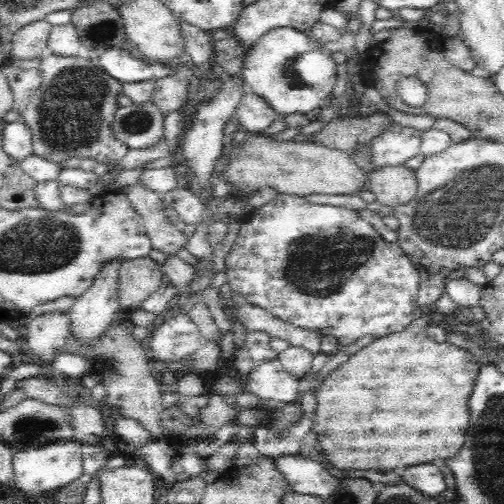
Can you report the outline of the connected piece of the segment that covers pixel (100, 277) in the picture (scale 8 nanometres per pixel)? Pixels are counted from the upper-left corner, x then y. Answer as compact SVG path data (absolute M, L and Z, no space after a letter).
M110 258L100 266L94 282L84 290L84 294L77 297L76 304L71 307L70 320L71 332L81 342L92 342L96 336L102 336L104 330L110 326L112 318L121 314L119 305L118 282L119 273L125 260L123 258Z

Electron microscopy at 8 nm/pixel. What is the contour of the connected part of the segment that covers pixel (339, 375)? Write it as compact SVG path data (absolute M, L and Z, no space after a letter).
M412 332L412 346L422 346L422 350L420 350L420 352L404 352L404 350L402 350L402 348L398 348L398 346L394 346L394 342L396 342L396 340L386 340L386 342L388 342L388 344L386 344L386 342L384 342L384 348L382 348L382 346L380 346L380 340L382 340L382 338L380 338L380 339L379 339L379 340L378 340L378 341L377 341L377 342L376 342L376 343L374 343L374 344L370 344L370 346L367 346L367 347L366 347L366 348L364 348L364 350L360 350L360 352L358 352L358 354L356 354L356 356L352 356L352 358L350 358L350 360L348 360L348 362L346 362L346 364L342 364L342 366L340 366L340 368L338 368L338 370L336 370L336 372L332 372L332 374L331 374L331 375L330 375L330 376L329 376L329 377L328 377L328 378L326 378L326 382L324 382L324 384L322 384L322 386L320 386L320 390L318 390L318 392L319 392L319 394L318 394L318 400L320 400L320 402L319 402L319 404L320 404L320 406L318 406L318 410L317 410L317 411L316 411L316 413L315 413L315 414L318 414L318 418L314 418L314 415L311 415L311 417L312 417L312 416L313 416L313 420L318 420L318 422L316 422L316 426L314 426L314 430L316 430L316 432L318 432L318 436L320 436L320 444L322 444L322 446L324 446L324 450L326 450L326 454L328 454L328 458L330 458L330 460L332 460L332 462L334 462L334 464L336 464L336 466L338 466L338 468L374 468L374 466L380 466L380 468L392 468L392 466L412 466L412 464L422 464L422 462L432 462L432 460L436 460L436 458L444 458L444 460L446 460L446 458L454 458L454 456L456 456L456 454L458 454L458 450L460 450L460 446L462 446L462 442L464 442L464 434L466 434L466 428L468 428L468 424L470 424L470 396L472 396L472 392L474 392L474 386L476 386L476 382L478 382L478 374L479 374L479 368L480 368L480 365L481 365L481 364L482 364L482 362L483 362L483 360L480 360L480 358L476 358L476 357L473 357L473 355L472 355L472 354L470 354L470 353L469 353L469 352L468 352L468 351L466 351L466 352L464 352L464 350L465 350L465 349L462 349L462 348L459 348L459 347L458 347L458 346L456 346L456 345L454 345L454 346L452 346L452 344L450 344L450 342L434 342L434 340L431 340L431 339L430 339L430 338L428 338L428 336L427 336L427 335L426 335L426 334L422 334L422 335L420 335L420 334L414 334L414 332Z

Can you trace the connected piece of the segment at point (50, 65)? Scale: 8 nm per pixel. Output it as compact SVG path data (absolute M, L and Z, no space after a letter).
M53 54L41 59L39 65L41 75L40 86L29 100L28 106L20 113L20 120L32 129L33 153L61 163L68 158L94 158L98 162L108 164L118 160L129 151L124 142L118 140L112 124L116 111L119 109L118 96L122 96L123 83L109 76L100 66L99 59L85 59L76 55Z

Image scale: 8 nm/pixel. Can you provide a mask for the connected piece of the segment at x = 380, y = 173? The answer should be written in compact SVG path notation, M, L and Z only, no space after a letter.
M405 165L386 166L369 172L366 188L376 195L380 206L398 208L416 198L418 177L414 169Z

